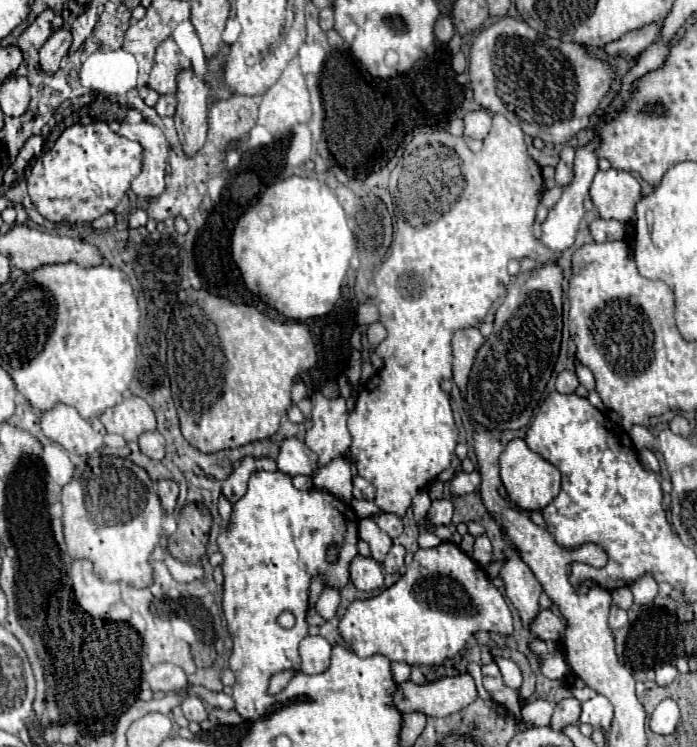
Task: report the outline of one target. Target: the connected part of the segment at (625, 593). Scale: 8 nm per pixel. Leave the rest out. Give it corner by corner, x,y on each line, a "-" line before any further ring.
622,587
622,589
616,589
614,593
612,593
612,599
614,599
614,603
616,605
620,605
622,609
630,609
632,607
632,593
630,593
630,589
628,587

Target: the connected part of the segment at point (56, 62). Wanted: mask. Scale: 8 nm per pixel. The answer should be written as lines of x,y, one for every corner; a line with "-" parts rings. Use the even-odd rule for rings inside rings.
62,27
42,45
42,49
40,49
40,69
46,75
54,75
58,71
62,57
70,49
70,43
72,43
72,33
66,27

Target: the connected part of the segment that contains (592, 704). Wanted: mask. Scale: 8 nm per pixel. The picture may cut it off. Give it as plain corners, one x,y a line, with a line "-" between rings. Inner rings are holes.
596,695
588,701
582,703
582,713
580,713
580,723
588,723
594,729
608,731
610,721
612,721
612,703
604,695

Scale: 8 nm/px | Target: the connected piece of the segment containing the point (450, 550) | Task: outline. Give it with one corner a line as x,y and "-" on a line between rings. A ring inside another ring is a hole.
444,541
438,547
430,549
420,547
414,553
412,563
406,567
406,573
398,579
398,583
394,583
390,589
382,591
376,597
354,601
340,621
340,633
356,655
370,657
380,653
390,661
408,665
440,665
444,659
458,655
464,649
466,641
478,631
512,635
514,631
512,613
502,593
488,579
486,571
466,553
462,553
458,545
450,541

